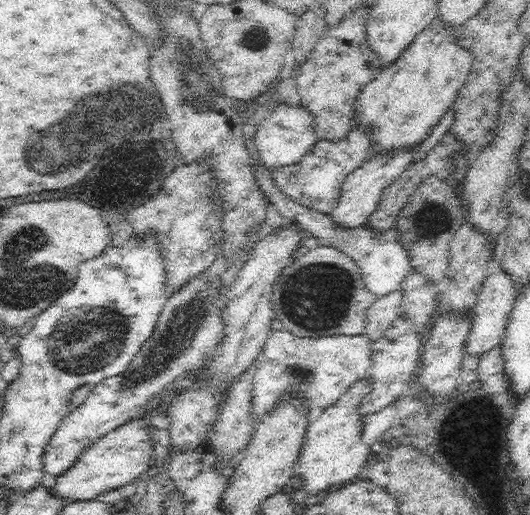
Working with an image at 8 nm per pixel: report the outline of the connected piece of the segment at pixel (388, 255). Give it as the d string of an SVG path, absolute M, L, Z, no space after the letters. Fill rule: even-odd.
M267 167L255 169L255 175L258 185L268 195L268 199L274 203L284 220L293 219L297 221L304 230L310 230L324 246L331 246L346 253L360 265L368 290L376 293L378 297L382 297L390 291L401 289L406 275L409 275L414 268L410 249L406 248L405 243L402 243L400 230L397 226L386 229L386 231L378 231L375 225L368 221L368 223L362 223L362 225L356 225L356 227L346 227L338 223L331 214L310 209L292 201L292 199L287 199L270 182L272 178L270 178L270 172L268 172Z

